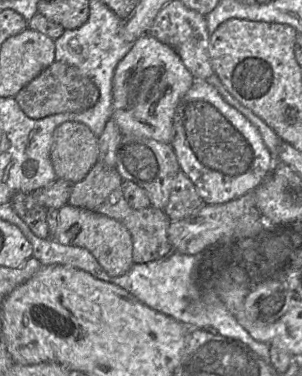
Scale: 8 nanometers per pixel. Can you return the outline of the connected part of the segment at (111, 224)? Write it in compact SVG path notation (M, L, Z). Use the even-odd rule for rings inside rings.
M69 204L58 209L56 239L65 246L87 249L110 276L126 274L133 265L133 244L127 228L115 219Z

